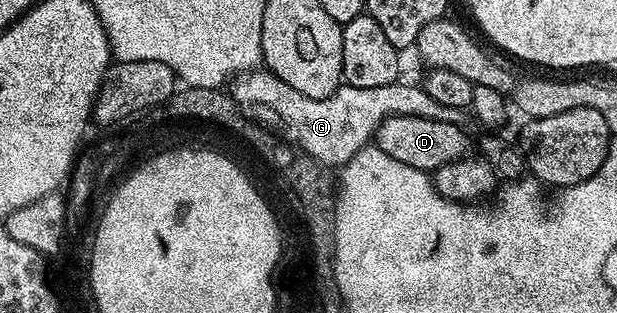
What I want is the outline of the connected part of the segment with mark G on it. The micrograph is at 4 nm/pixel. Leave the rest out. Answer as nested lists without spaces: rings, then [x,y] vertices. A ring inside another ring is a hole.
[[[257,68],[245,73],[244,86],[240,86],[240,98],[264,98],[272,110],[280,110],[288,122],[292,122],[297,133],[297,144],[310,150],[314,160],[331,168],[342,168],[347,162],[373,141],[382,120],[390,116],[422,116],[426,120],[463,123],[464,110],[438,104],[434,96],[424,91],[423,85],[411,86],[405,80],[382,84],[382,88],[354,88],[342,84],[334,93],[325,98],[302,96],[286,80],[278,80],[267,68]]]

